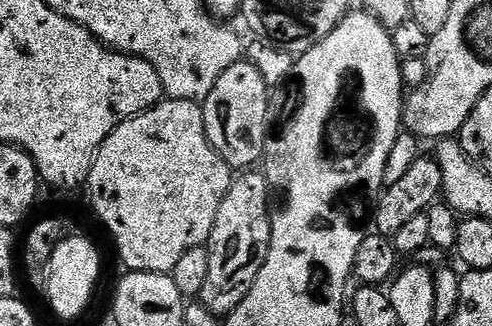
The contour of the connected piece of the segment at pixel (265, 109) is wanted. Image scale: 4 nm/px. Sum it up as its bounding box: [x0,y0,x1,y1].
[203,60,270,172]

